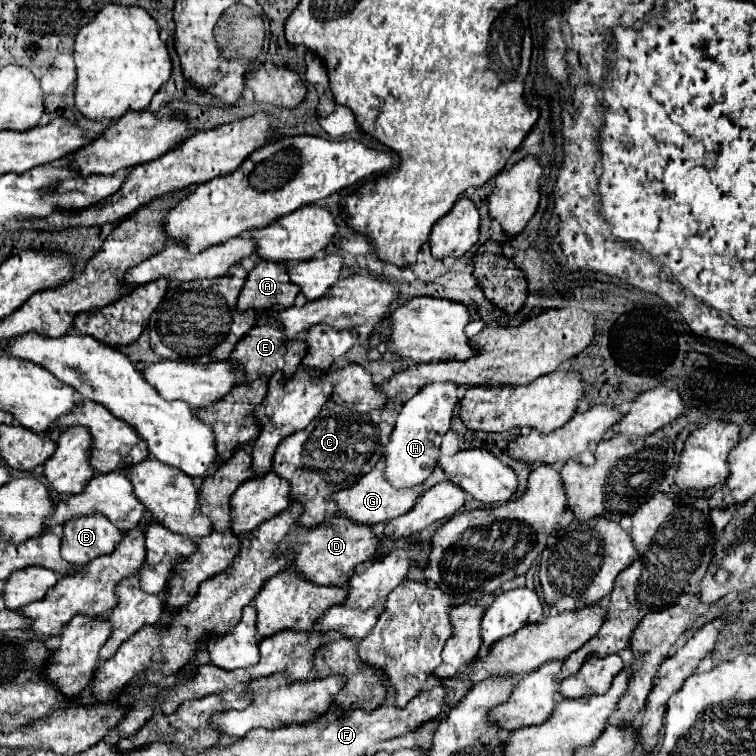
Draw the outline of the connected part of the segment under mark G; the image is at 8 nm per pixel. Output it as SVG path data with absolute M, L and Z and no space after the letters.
M376 466L372 472L362 476L360 482L356 482L352 488L336 492L336 500L340 500L340 510L350 520L358 524L378 524L378 522L394 520L406 514L408 510L412 510L416 500L424 494L424 490L426 490L426 484L418 484L412 488L396 488L386 480L382 466Z

